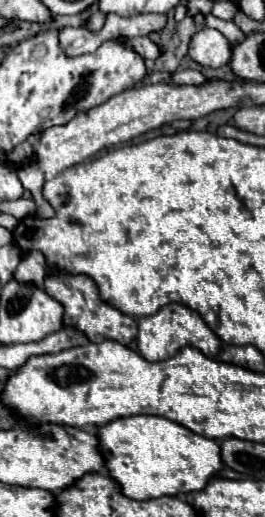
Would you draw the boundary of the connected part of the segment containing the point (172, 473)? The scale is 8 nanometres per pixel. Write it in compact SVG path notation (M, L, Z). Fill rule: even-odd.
M134 415L114 419L98 427L96 435L110 479L120 485L120 493L136 501L200 491L222 469L216 441L196 435L164 417Z

